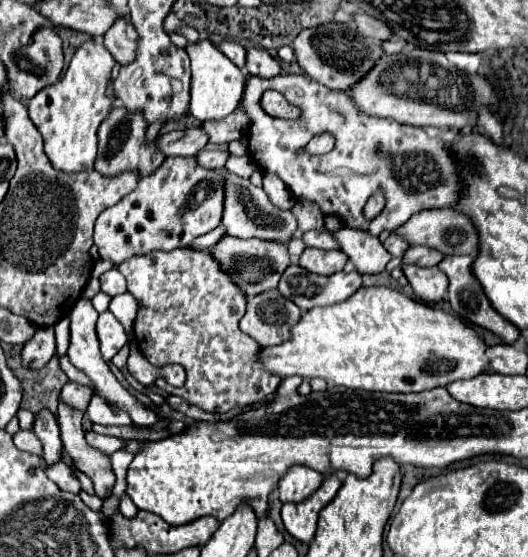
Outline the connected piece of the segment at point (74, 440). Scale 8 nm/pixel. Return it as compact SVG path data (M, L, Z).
M58 399L58 425L60 425L62 441L64 441L64 451L72 459L70 467L86 473L94 483L96 495L104 499L112 493L112 487L116 483L110 457L100 451L94 451L86 443L80 421L82 421L82 411L72 409L62 399Z

